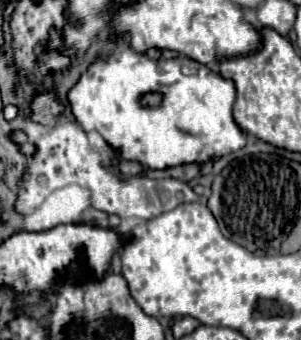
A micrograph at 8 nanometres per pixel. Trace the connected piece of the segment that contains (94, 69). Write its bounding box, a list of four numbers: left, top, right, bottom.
[67,48,247,170]

